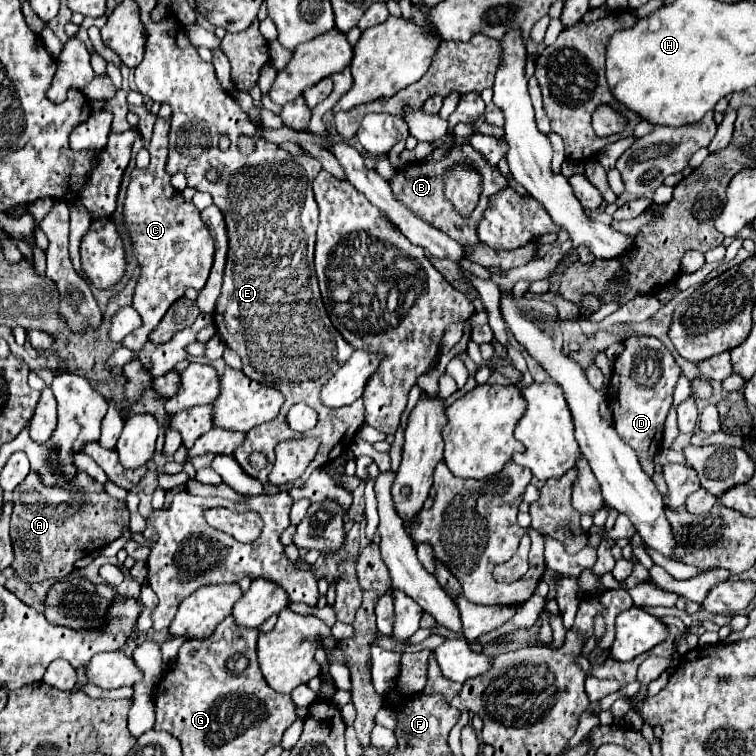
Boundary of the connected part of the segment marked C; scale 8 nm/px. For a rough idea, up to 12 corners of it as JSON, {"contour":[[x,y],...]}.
{"contour":[[170,120],[134,170],[124,226],[140,280],[140,350],[186,288],[200,292],[214,240],[166,172]]}

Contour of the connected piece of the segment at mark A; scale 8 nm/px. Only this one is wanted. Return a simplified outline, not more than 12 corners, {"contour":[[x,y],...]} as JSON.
{"contour":[[86,472],[14,490],[14,562],[28,584],[68,576],[120,538],[126,502]]}

